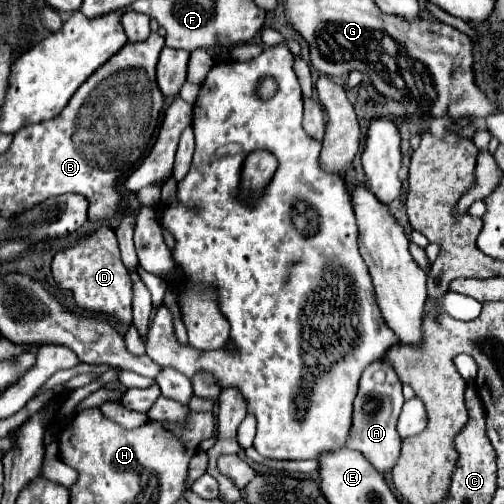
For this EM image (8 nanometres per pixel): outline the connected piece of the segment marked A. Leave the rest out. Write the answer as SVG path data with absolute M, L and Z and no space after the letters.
M385 361L371 363L359 383L359 393L353 403L353 425L347 435L347 449L359 451L379 473L389 473L401 453L401 439L397 433L397 419L403 407L403 393L401 393L401 381L391 365Z

